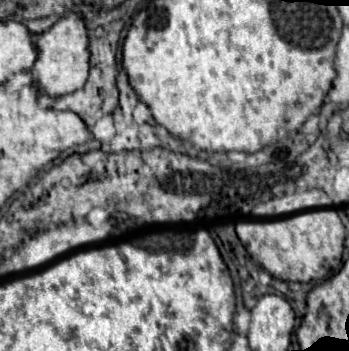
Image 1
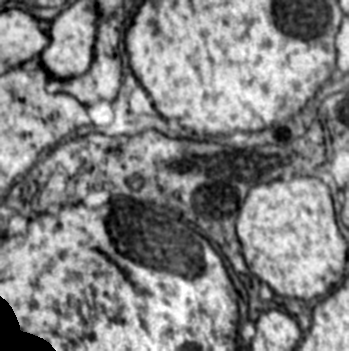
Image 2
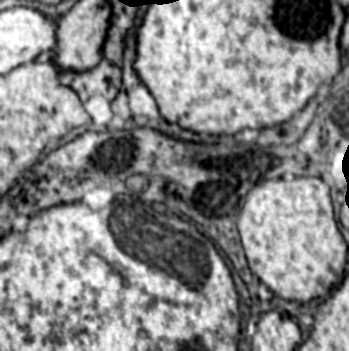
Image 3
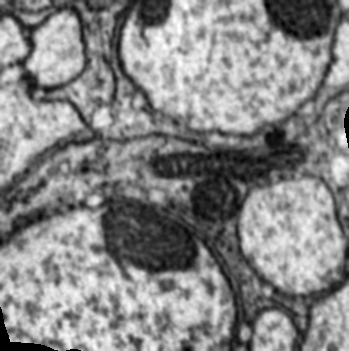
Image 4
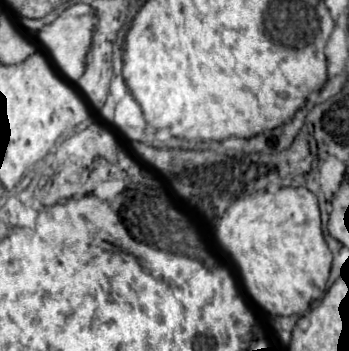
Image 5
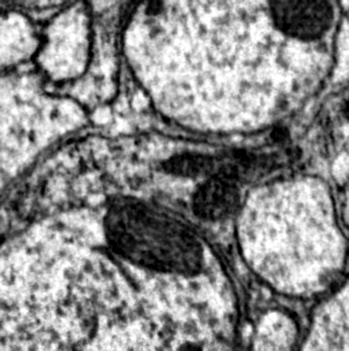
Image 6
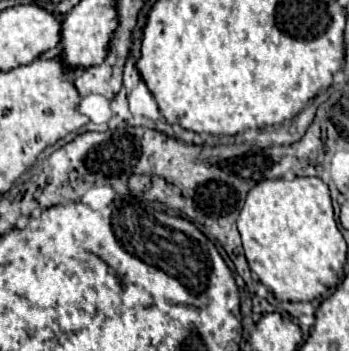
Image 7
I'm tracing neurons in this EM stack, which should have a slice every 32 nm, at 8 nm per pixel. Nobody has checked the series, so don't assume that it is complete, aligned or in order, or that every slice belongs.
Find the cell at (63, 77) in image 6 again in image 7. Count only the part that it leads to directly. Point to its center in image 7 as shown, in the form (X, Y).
(87, 30)

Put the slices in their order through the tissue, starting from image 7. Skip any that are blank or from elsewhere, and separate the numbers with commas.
7, 3, 5, 2, 6, 1, 4

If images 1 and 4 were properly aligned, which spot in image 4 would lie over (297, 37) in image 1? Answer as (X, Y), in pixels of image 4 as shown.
(295, 26)

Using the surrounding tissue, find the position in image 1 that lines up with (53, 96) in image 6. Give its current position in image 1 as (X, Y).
(55, 107)

